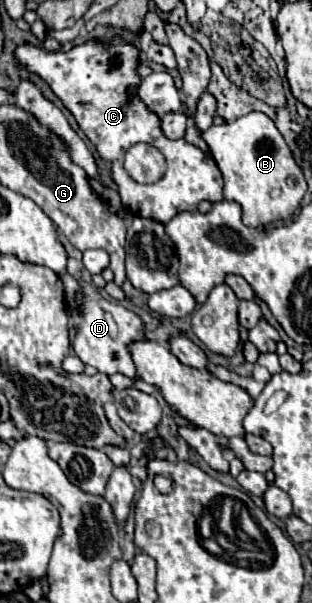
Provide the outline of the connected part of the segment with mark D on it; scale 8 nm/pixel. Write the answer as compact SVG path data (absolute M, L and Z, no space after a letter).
M81 282L81 288L83 288L83 300L81 300L83 314L79 316L73 310L73 316L71 316L71 320L77 328L77 336L73 340L73 348L75 348L77 356L81 358L83 364L91 364L107 376L111 376L115 372L121 372L129 378L137 378L135 364L131 360L127 344L131 344L133 340L147 340L143 336L139 316L135 316L131 310L123 308L121 304L111 304L111 302L103 300L93 284Z

